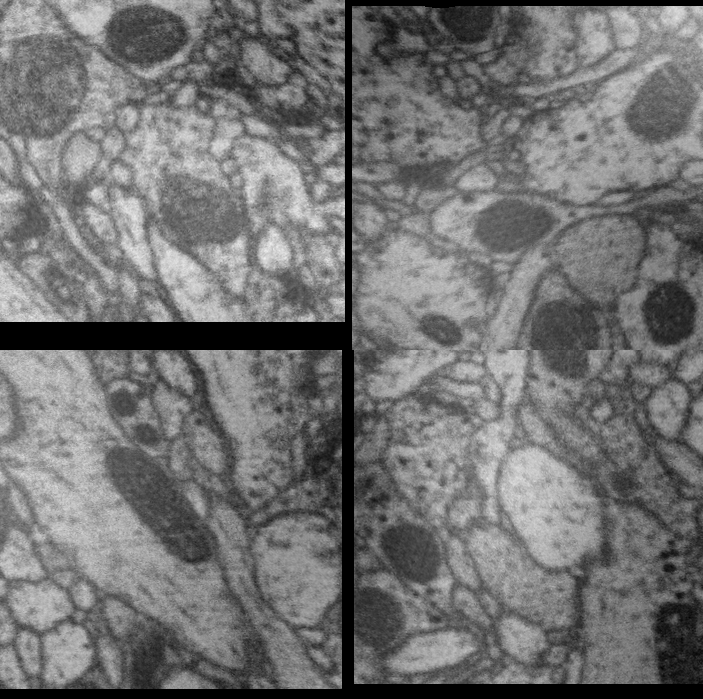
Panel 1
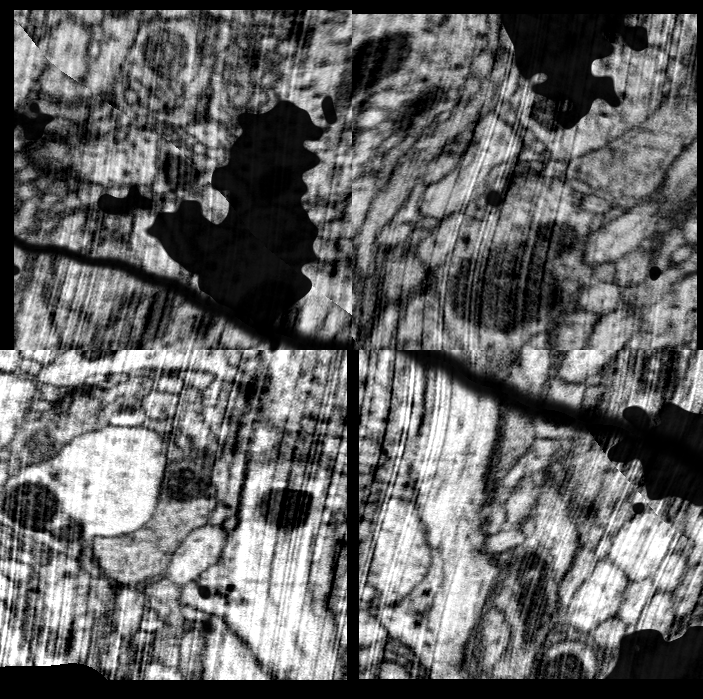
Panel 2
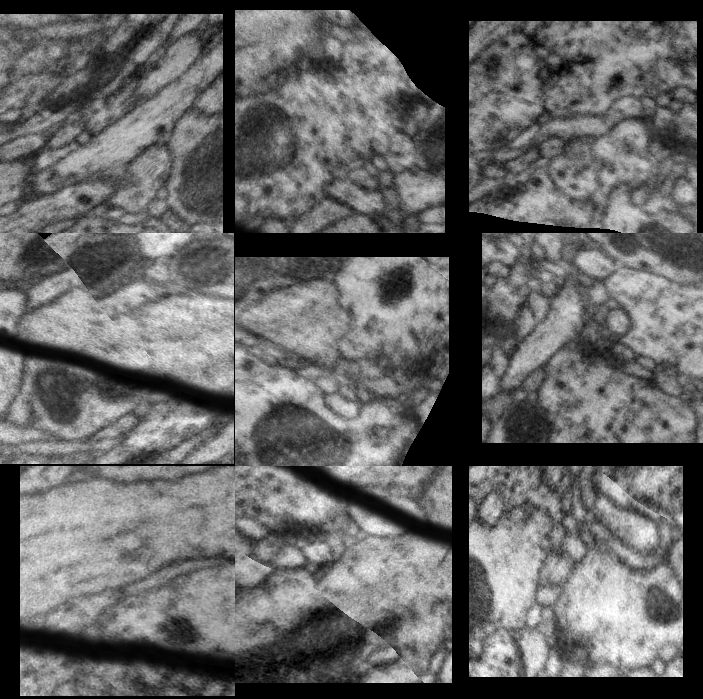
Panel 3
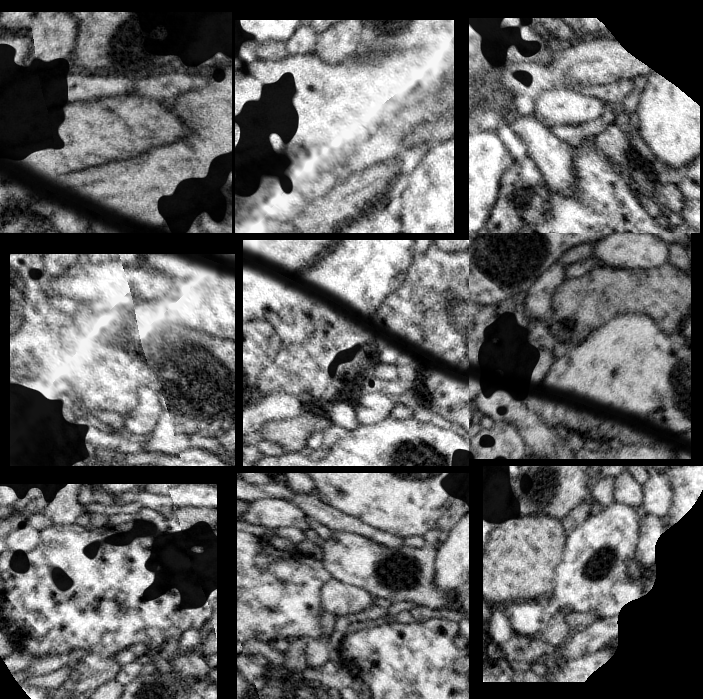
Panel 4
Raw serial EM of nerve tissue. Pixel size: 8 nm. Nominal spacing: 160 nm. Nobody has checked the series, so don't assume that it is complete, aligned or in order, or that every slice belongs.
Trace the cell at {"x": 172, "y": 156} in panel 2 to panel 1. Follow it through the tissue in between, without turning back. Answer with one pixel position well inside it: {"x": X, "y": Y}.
{"x": 479, "y": 178}

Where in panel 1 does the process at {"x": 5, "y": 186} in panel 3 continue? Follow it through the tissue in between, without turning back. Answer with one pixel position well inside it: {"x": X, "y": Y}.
{"x": 78, "y": 162}

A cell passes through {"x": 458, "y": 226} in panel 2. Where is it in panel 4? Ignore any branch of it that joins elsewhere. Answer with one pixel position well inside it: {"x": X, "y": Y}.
{"x": 284, "y": 406}

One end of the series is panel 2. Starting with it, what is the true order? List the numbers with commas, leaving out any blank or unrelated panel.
2, 4, 1, 3

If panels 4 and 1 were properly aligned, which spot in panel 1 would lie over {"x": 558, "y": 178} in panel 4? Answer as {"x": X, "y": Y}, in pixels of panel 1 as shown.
{"x": 389, "y": 645}

